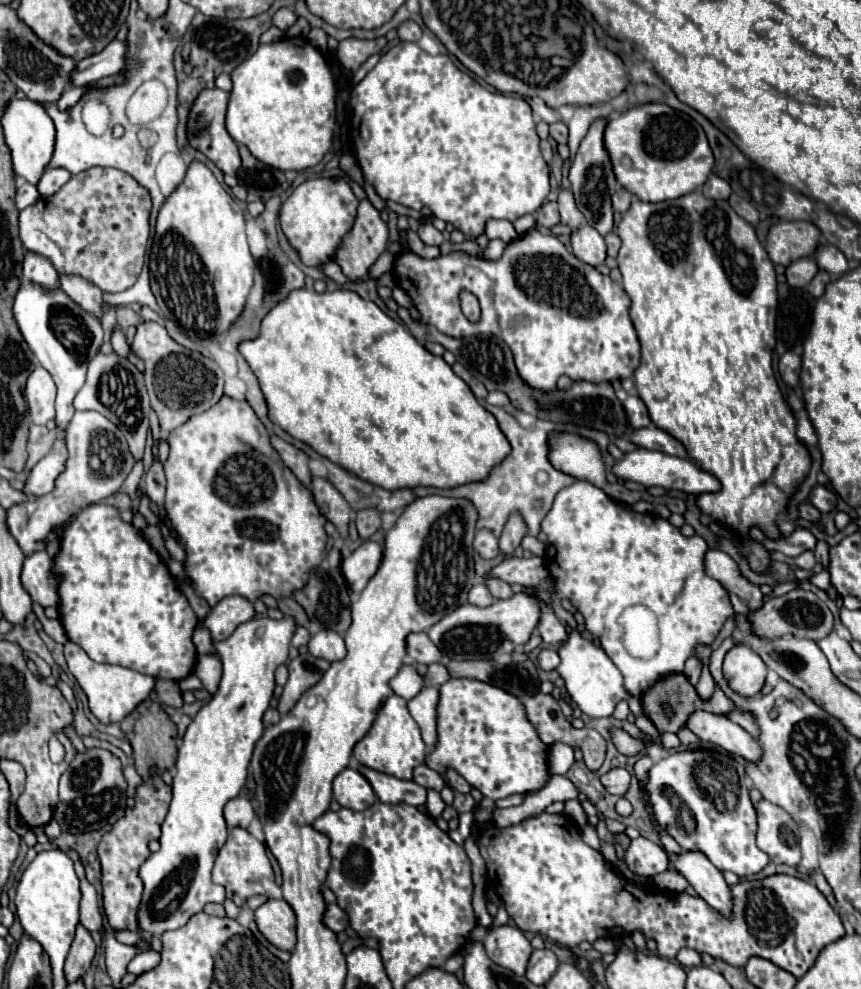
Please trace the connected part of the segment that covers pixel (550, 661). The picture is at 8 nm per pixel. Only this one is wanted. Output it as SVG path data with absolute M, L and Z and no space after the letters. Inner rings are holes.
M541 650L537 664L539 664L541 670L555 670L557 664L559 664L559 654L553 652L553 650Z

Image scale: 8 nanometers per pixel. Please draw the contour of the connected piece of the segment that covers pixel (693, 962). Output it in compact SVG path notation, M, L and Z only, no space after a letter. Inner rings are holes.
M682 948L678 952L676 959L683 967L687 968L692 968L702 964L700 954L697 951L689 948Z

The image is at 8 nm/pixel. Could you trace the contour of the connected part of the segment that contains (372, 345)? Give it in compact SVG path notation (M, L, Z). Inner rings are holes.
M291 290L287 298L277 302L261 320L259 336L253 340L239 342L239 352L251 366L251 372L257 376L261 392L267 402L267 416L271 422L281 426L287 434L291 434L295 440L301 440L309 444L313 450L317 450L321 456L329 458L331 462L339 464L341 468L353 472L361 480L367 480L371 484L377 484L385 490L397 490L397 488L415 488L415 486L435 486L435 488L453 488L461 486L473 480L485 480L489 476L489 470L495 464L501 464L501 460L511 452L511 446L505 438L505 434L499 430L495 418L477 402L469 386L453 374L451 366L441 358L427 352L413 336L411 332L389 318L375 302L363 300L353 290L335 290L335 292L313 292L313 290Z

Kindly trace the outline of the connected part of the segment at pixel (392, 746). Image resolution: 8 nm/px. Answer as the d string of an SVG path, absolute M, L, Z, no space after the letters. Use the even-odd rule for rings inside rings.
M389 696L385 700L385 704L379 708L377 718L373 722L373 726L369 728L369 732L355 744L353 748L353 756L363 764L369 766L377 772L395 776L395 778L403 778L403 780L411 780L413 778L413 768L417 764L425 762L425 742L421 740L421 732L417 722L411 718L409 710L407 710L407 702L401 696Z

